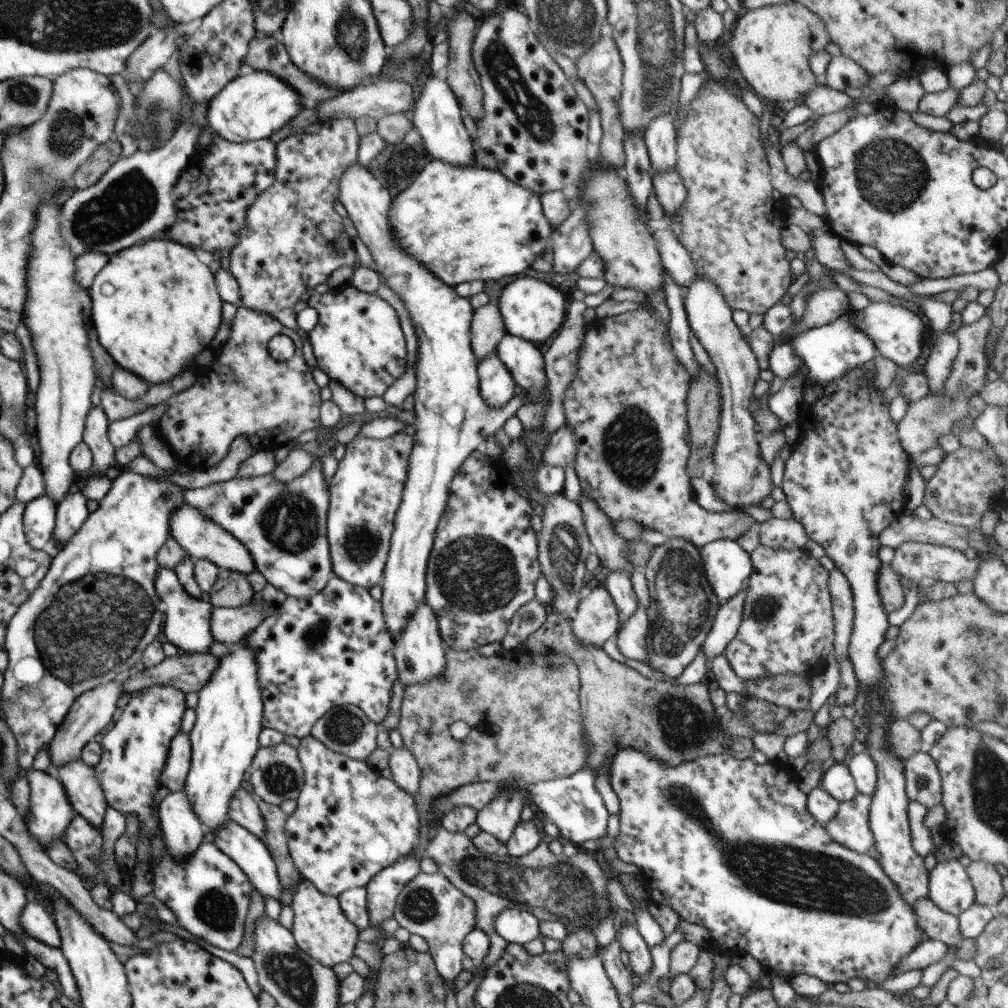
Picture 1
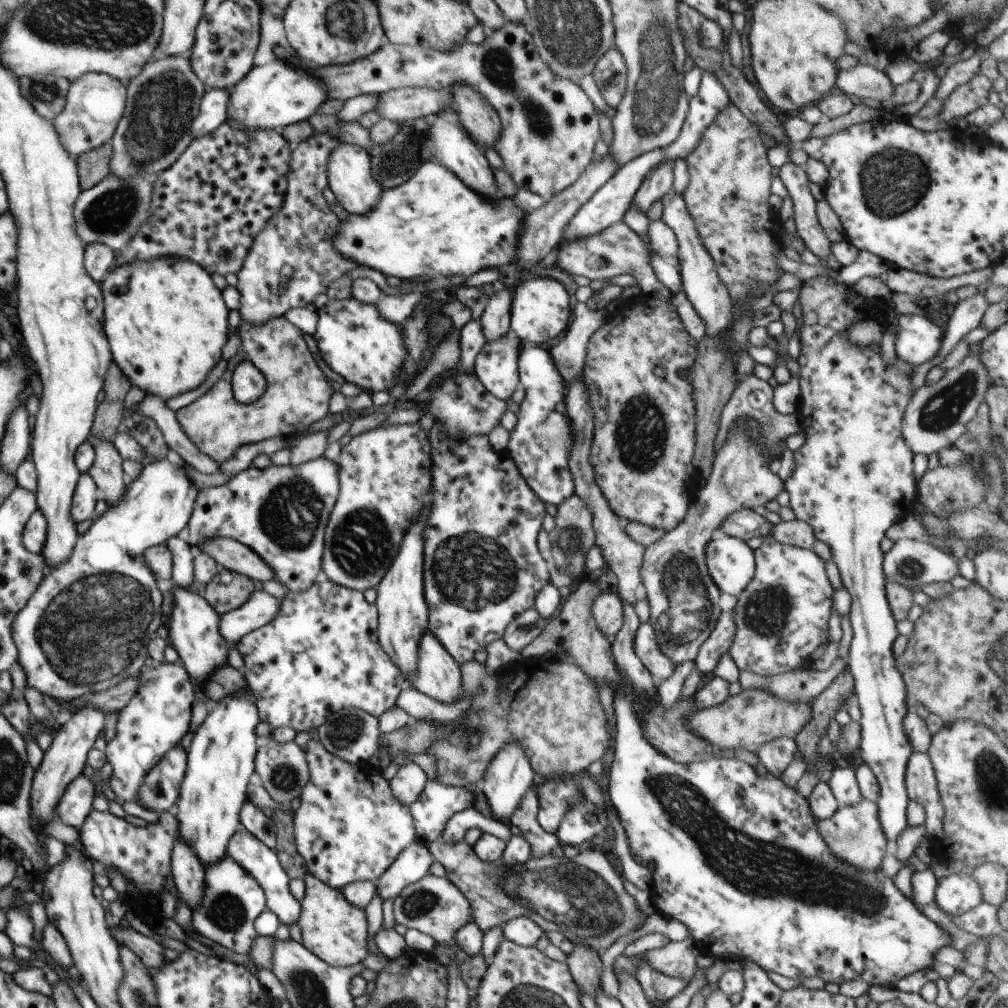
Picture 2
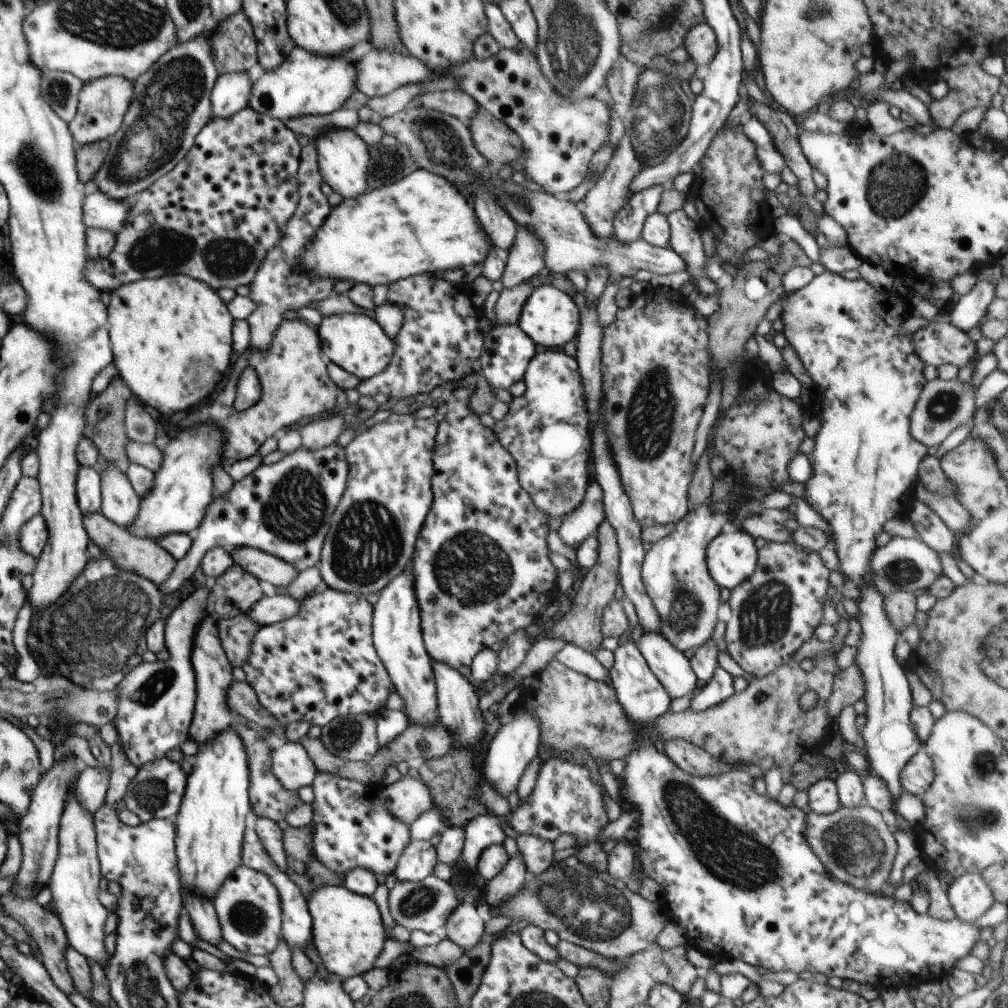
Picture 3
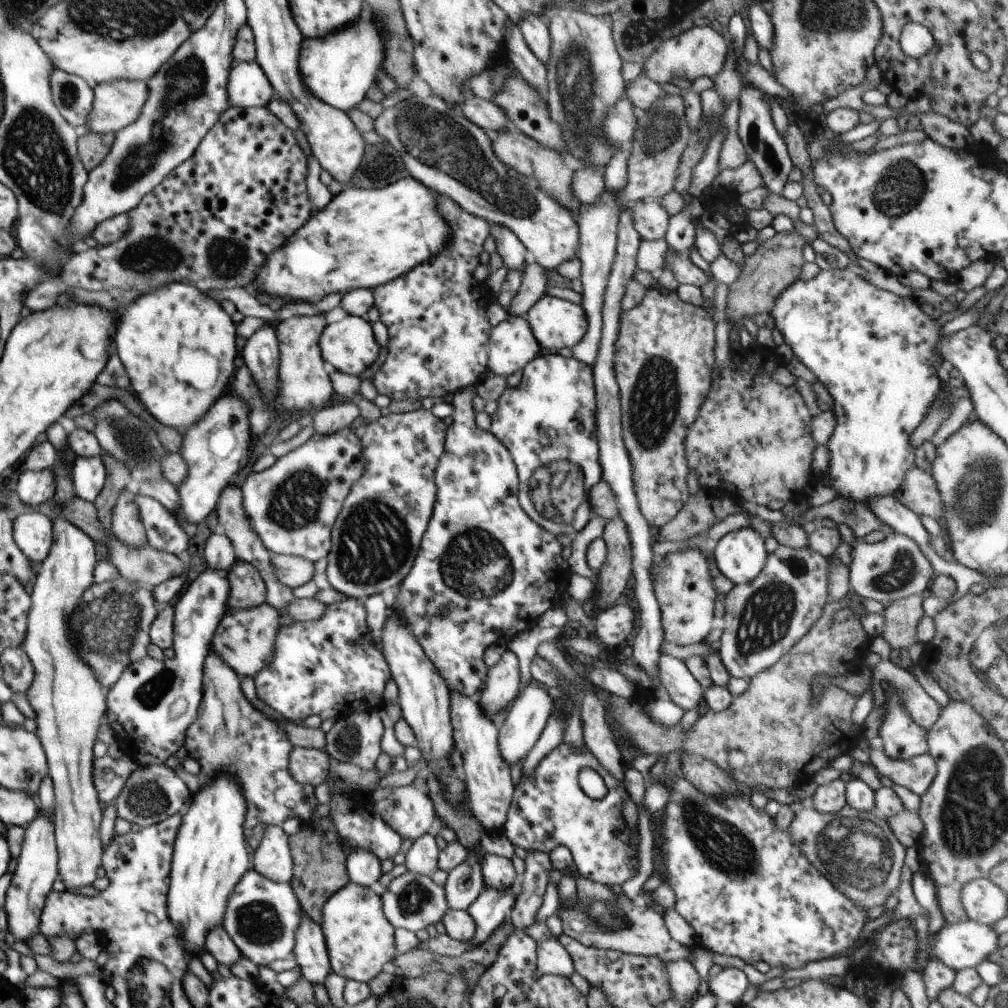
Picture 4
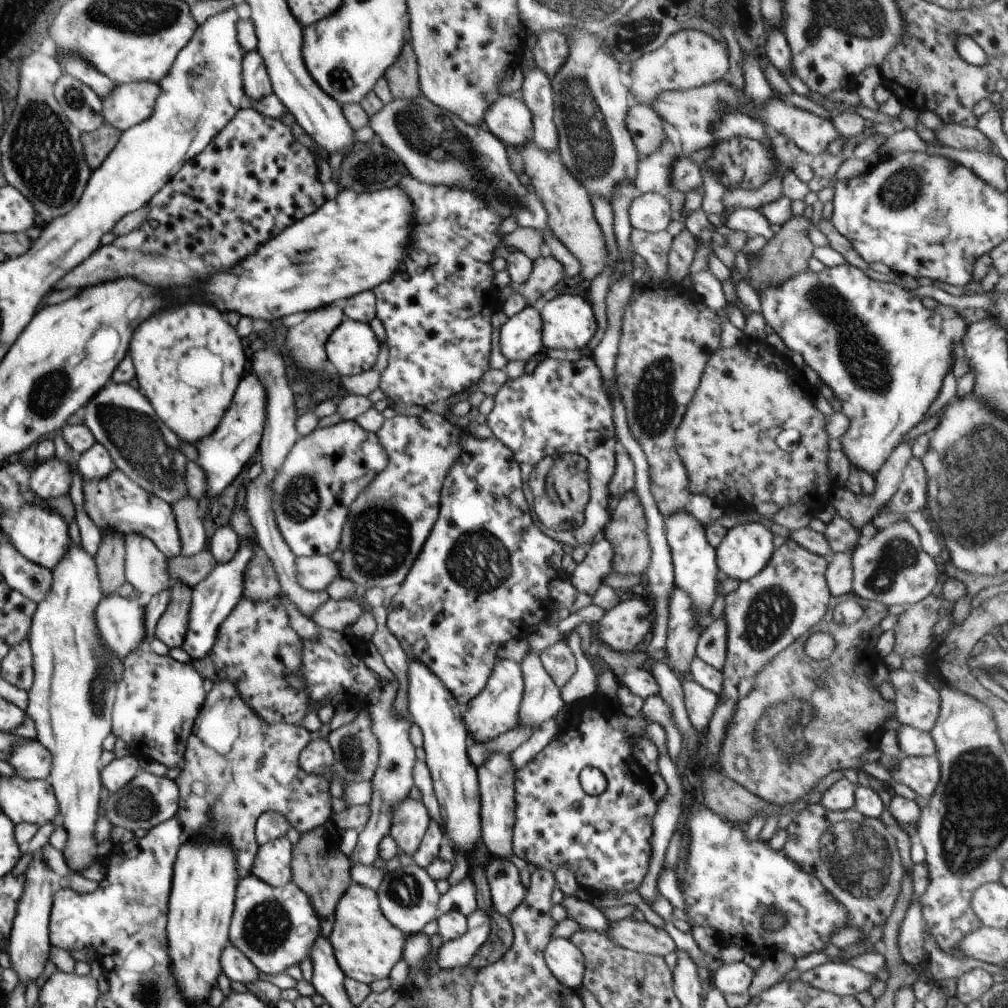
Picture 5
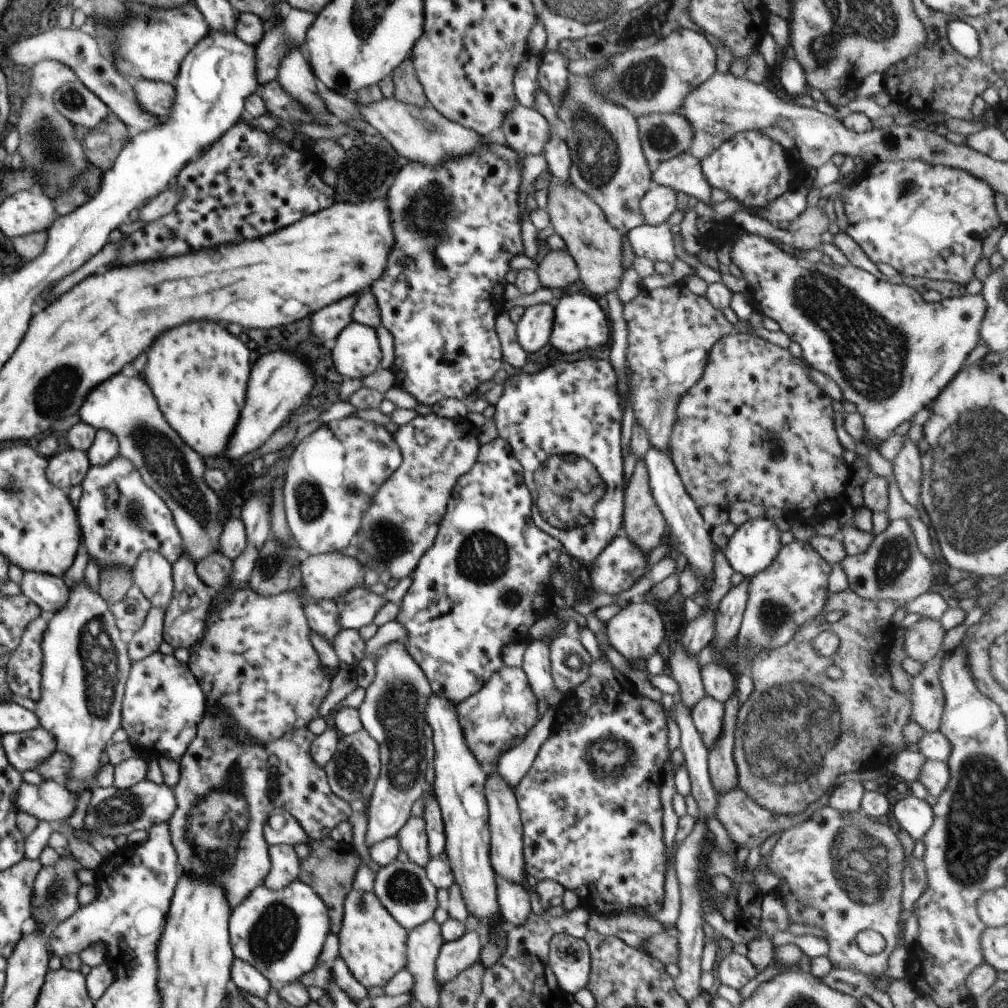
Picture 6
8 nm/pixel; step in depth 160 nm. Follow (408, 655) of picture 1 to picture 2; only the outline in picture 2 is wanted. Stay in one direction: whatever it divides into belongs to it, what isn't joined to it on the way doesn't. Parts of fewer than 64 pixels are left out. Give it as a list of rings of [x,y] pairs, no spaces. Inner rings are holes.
[[[427,630],[421,638],[419,644],[419,658],[417,661],[417,672],[412,677],[406,677],[409,686],[447,705],[453,705],[461,698],[462,677],[460,665],[450,656],[450,653],[429,630]]]

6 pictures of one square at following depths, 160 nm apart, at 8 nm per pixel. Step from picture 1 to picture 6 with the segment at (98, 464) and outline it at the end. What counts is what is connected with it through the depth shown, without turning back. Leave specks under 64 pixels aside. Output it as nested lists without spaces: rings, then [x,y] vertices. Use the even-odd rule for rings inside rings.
[[[142,551],[132,569],[132,579],[153,607],[166,612],[173,597],[173,566],[162,554]]]

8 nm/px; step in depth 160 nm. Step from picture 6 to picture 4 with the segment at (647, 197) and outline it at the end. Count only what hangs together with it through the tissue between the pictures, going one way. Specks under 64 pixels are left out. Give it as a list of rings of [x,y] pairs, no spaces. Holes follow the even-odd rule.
[[[638,201],[631,206],[633,225],[641,240],[658,240],[666,236],[670,216],[659,201]]]

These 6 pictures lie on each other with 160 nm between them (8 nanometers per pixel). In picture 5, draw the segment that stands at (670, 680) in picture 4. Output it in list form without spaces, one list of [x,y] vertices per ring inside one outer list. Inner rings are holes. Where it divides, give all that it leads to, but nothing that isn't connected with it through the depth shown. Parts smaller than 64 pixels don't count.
[[[681,681],[685,696],[685,707],[694,728],[702,735],[714,714],[719,695],[706,690],[696,681]]]

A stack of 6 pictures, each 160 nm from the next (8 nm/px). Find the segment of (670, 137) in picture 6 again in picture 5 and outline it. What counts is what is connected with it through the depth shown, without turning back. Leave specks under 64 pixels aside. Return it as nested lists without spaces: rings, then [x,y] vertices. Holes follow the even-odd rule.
[[[637,103],[629,108],[626,122],[640,158],[656,152],[667,137],[666,122],[650,105]]]

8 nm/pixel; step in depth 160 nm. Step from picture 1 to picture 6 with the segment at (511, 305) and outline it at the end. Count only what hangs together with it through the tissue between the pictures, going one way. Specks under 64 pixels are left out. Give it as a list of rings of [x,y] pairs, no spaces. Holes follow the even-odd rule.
[[[575,293],[563,296],[555,306],[554,318],[549,342],[560,353],[574,354],[582,350],[600,348],[611,338],[609,320],[593,295]]]

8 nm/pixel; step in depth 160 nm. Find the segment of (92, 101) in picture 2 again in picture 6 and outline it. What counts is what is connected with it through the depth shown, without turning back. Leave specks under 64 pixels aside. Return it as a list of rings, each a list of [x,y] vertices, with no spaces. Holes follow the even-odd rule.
[[[148,79],[135,80],[132,84],[140,106],[160,120],[164,120],[175,99],[174,84]]]

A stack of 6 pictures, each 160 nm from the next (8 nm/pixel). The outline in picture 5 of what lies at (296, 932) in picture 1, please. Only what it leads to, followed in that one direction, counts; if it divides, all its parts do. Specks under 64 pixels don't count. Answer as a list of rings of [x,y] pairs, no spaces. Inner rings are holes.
[[[353,882],[336,905],[333,931],[328,939],[332,945],[336,962],[345,976],[371,985],[374,981],[389,978],[390,970],[394,968],[398,960],[403,958],[406,936],[384,916],[376,891]]]

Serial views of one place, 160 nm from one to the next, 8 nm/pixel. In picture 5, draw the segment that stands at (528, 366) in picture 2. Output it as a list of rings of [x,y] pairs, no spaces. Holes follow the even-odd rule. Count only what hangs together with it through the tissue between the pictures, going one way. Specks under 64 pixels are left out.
[[[582,356],[577,361],[545,358],[538,363],[532,374],[524,373],[518,378],[509,378],[504,383],[504,386],[495,394],[494,400],[495,404],[492,407],[490,414],[487,414],[486,423],[494,433],[494,437],[512,451],[516,462],[518,462],[519,467],[521,468],[521,479],[523,480],[522,488],[526,500],[529,502],[529,512],[532,514],[534,524],[544,534],[547,534],[550,538],[557,540],[559,543],[568,544],[568,546],[573,546],[574,549],[578,548],[578,546],[586,549],[595,541],[597,534],[603,533],[603,530],[611,519],[608,500],[610,500],[610,497],[612,496],[609,493],[609,484],[611,478],[614,476],[617,465],[615,446],[618,442],[613,423],[611,396],[605,389],[601,370],[595,363],[593,356]]]

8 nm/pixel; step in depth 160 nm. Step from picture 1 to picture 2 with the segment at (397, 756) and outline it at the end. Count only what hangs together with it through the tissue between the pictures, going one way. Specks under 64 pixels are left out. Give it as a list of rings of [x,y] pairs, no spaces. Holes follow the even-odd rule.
[[[416,763],[400,767],[397,774],[389,781],[392,794],[408,808],[418,800],[426,782],[427,777],[424,770]]]

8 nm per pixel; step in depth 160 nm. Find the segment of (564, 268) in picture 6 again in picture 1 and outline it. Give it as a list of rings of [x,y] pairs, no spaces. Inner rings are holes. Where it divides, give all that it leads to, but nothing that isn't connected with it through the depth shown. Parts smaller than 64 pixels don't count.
[[[499,300],[489,301],[474,310],[471,322],[471,345],[478,360],[497,350],[502,337],[508,332],[499,311]]]

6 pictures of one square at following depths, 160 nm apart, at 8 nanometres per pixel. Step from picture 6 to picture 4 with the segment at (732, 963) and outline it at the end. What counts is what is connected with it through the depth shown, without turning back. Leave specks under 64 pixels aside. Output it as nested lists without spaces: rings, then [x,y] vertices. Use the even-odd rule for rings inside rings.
[[[725,968],[712,979],[708,980],[705,990],[714,993],[719,1002],[736,1004],[746,989],[750,985],[750,980],[746,973],[739,968]]]

